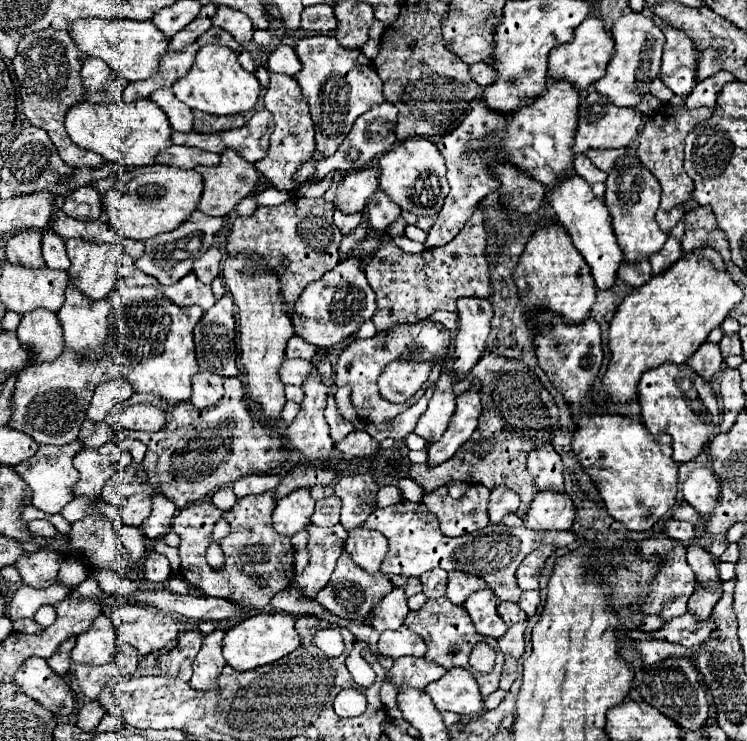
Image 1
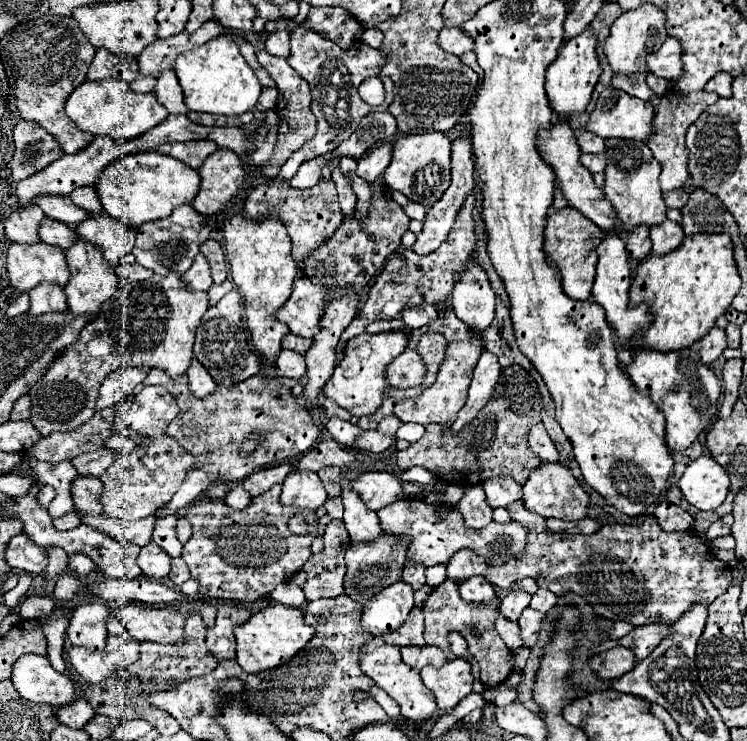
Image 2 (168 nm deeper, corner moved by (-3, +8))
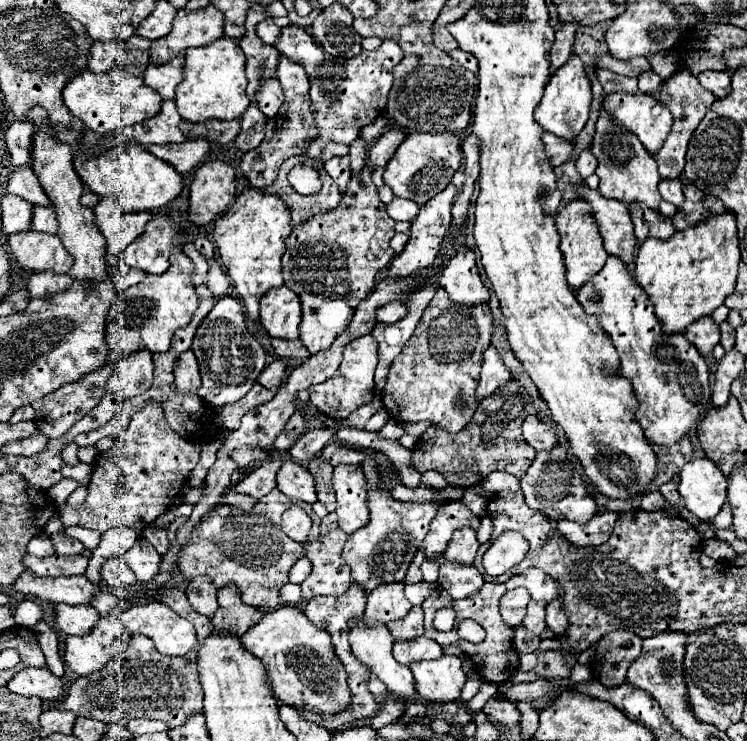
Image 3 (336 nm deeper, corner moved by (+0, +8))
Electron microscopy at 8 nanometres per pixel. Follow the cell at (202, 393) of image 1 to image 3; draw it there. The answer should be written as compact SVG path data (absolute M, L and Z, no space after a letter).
M192 350L184 352L174 366L174 386L180 394L192 394L200 388L200 372L198 362Z

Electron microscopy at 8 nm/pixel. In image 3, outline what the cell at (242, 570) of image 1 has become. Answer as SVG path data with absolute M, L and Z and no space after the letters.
M274 488L270 494L266 494L252 506L250 514L244 514L230 506L220 506L206 518L202 518L192 532L190 544L184 546L184 550L180 552L180 572L186 580L192 580L200 574L208 574L214 580L216 588L236 584L242 592L242 600L250 606L270 610L280 608L280 588L290 582L290 568L300 556L304 556L304 548L294 540L288 540L288 536L280 528L280 516L294 504L304 508L312 519L312 532L308 540L316 540L320 518L314 513L312 505L292 500L284 496L278 488Z

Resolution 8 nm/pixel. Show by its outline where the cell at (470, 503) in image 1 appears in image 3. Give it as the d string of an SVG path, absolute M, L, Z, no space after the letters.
M468 488L468 490L464 490L464 500L462 500L464 504L468 504L468 508L472 508L472 512L476 514L476 516L486 516L486 508L488 508L488 500L484 500L474 488Z

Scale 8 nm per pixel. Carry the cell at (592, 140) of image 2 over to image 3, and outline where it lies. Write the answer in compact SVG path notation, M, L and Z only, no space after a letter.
M548 132L542 136L542 140L544 140L544 150L548 152L548 160L552 166L560 166L566 160L570 160L570 156L574 152L574 142L560 140L558 136L548 134Z

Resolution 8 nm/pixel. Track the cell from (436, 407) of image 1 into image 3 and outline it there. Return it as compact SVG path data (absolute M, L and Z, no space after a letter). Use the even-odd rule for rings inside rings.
M440 288L424 310L412 338L390 364L382 392L382 402L388 414L402 424L428 420L448 432L460 432L466 424L470 424L480 404L476 400L476 384L480 380L482 354L490 346L490 338L492 312L488 304L456 308L456 304L448 300L444 288ZM458 394L466 400L464 408L458 408L454 402Z

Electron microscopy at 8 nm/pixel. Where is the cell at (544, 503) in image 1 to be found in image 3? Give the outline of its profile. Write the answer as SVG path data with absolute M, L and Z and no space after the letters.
M560 446L548 450L548 452L536 452L534 462L530 464L528 472L520 478L520 488L526 496L526 504L532 510L544 512L548 518L568 518L574 522L588 522L596 514L596 502L588 494L588 488L582 480L582 476L574 470L568 452Z

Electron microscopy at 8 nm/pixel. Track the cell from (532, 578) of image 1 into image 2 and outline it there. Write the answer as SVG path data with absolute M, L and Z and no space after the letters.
M513 502L507 506L507 510L511 512L513 520L523 522L525 526L533 526L527 546L521 554L513 556L507 564L505 564L505 572L503 566L497 568L489 568L485 572L485 578L495 584L495 586L510 590L511 585L525 576L533 578L539 586L555 592L555 594L565 594L567 590L585 596L585 600L589 604L593 604L595 612L603 618L611 618L611 620L627 620L635 626L639 624L647 624L653 620L663 620L667 624L679 620L679 616L691 608L691 604L695 602L703 602L703 604L711 604L719 594L723 594L729 584L731 584L731 568L717 560L713 556L713 552L707 548L707 544L701 544L693 532L665 532L659 528L659 522L653 518L641 518L639 522L633 524L603 524L597 532L593 534L555 534L549 532L543 524L545 518L531 514L523 508L523 502Z

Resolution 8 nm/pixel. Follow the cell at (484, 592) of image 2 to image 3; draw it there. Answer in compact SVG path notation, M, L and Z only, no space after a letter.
M444 560L440 564L438 584L444 590L448 590L450 596L456 600L456 598L464 598L464 596L478 592L480 586L484 584L484 580L482 580L482 574L474 566Z

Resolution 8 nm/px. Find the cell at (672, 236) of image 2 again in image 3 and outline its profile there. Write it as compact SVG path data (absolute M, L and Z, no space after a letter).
M642 206L642 212L644 212L644 220L646 220L648 226L650 226L650 236L652 236L652 238L666 240L666 238L670 238L670 236L676 232L672 220L666 218L666 216L662 216L658 210L644 208L644 206Z

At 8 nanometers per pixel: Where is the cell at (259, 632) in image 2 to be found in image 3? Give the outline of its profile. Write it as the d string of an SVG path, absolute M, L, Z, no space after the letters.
M280 606L278 610L264 614L264 618L256 626L252 626L240 640L244 648L260 658L266 666L276 700L296 710L320 712L330 716L348 708L348 676L340 660L336 660L332 640L328 632L316 628L298 608Z

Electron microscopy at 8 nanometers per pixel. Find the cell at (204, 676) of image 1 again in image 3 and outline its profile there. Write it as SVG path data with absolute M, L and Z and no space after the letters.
M224 586L218 590L218 610L212 618L212 624L226 632L240 632L240 636L252 626L262 620L264 612L254 606L248 606L240 600L240 592L236 586Z

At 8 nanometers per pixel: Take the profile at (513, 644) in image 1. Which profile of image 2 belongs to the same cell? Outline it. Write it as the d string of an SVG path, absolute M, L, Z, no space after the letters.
M525 608L521 618L519 618L519 628L521 628L521 636L523 636L523 646L533 648L537 642L537 632L541 628L541 620L543 614L533 610L533 608Z

